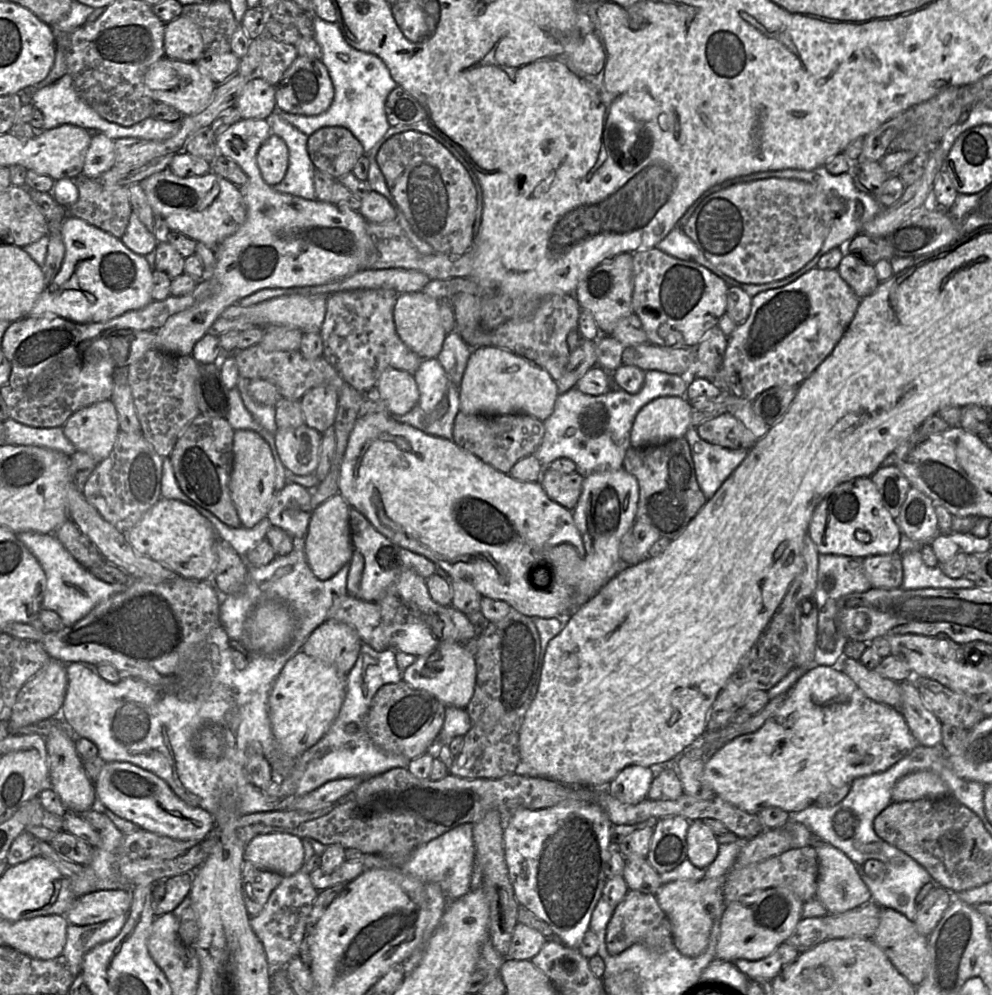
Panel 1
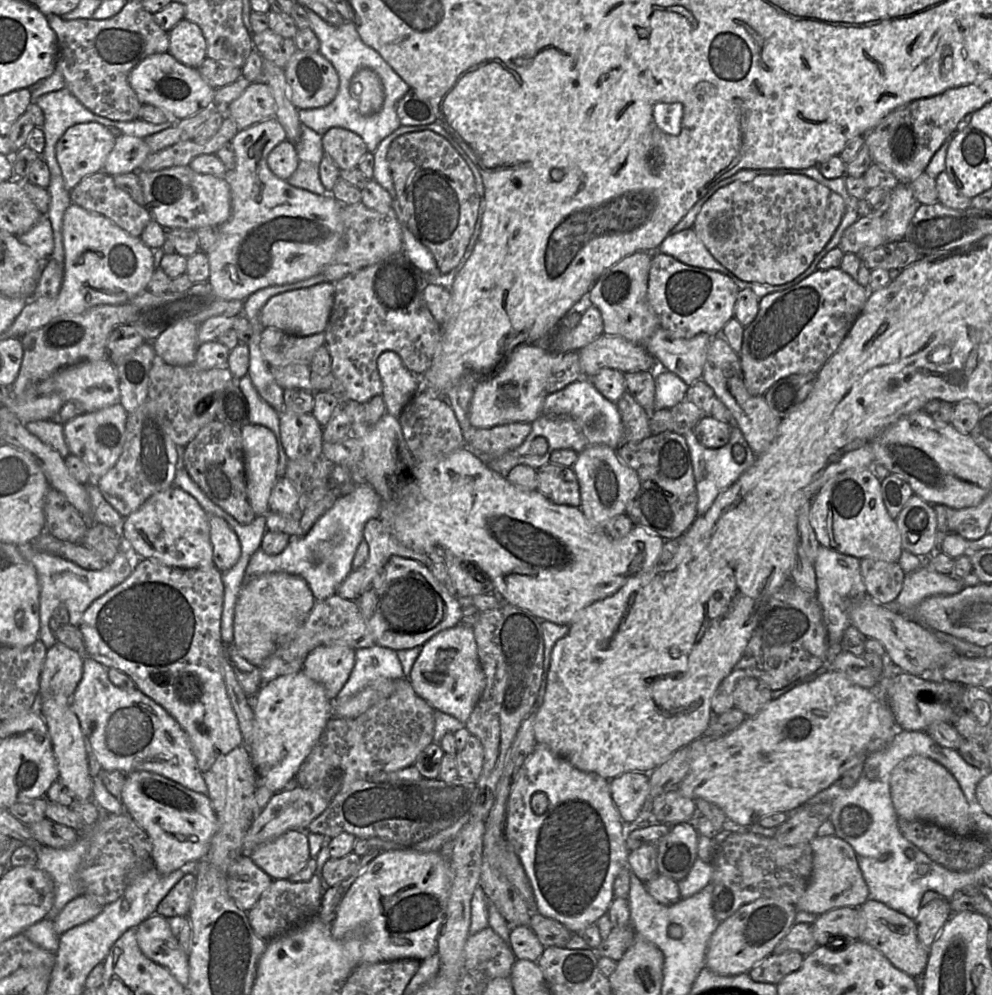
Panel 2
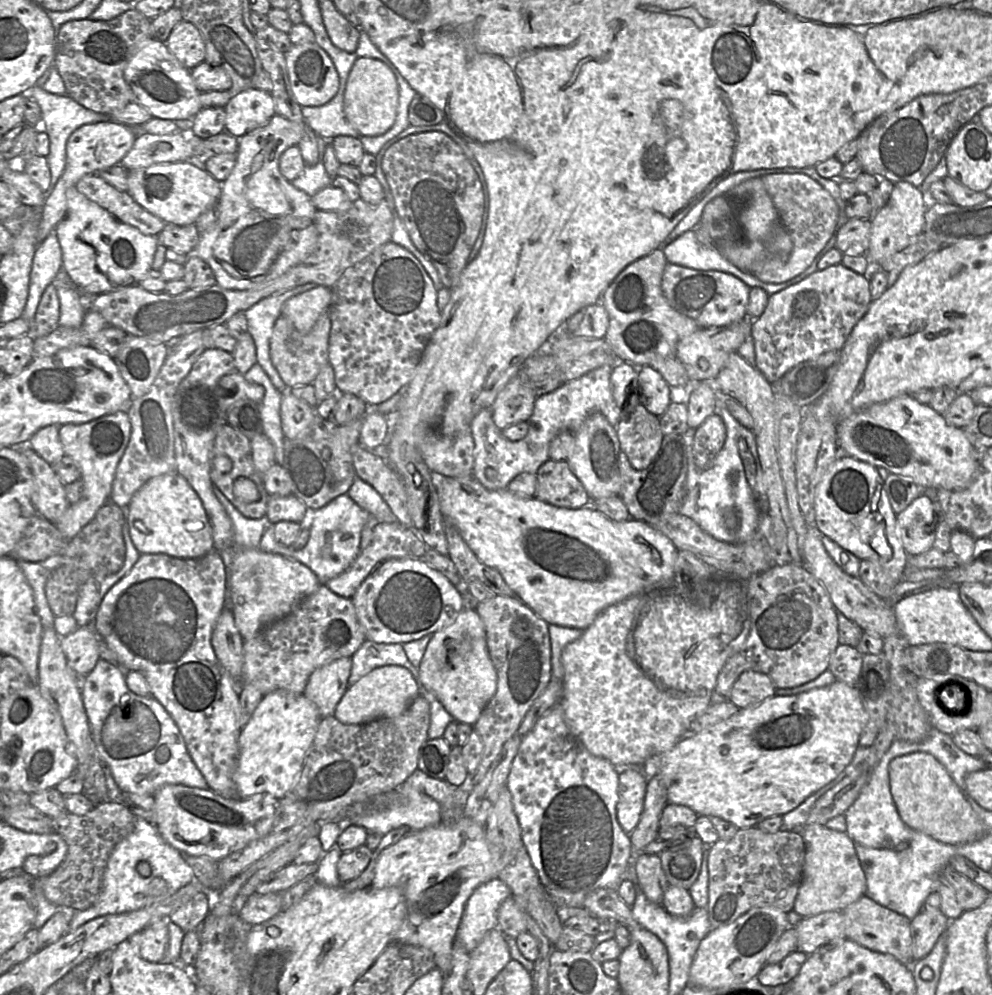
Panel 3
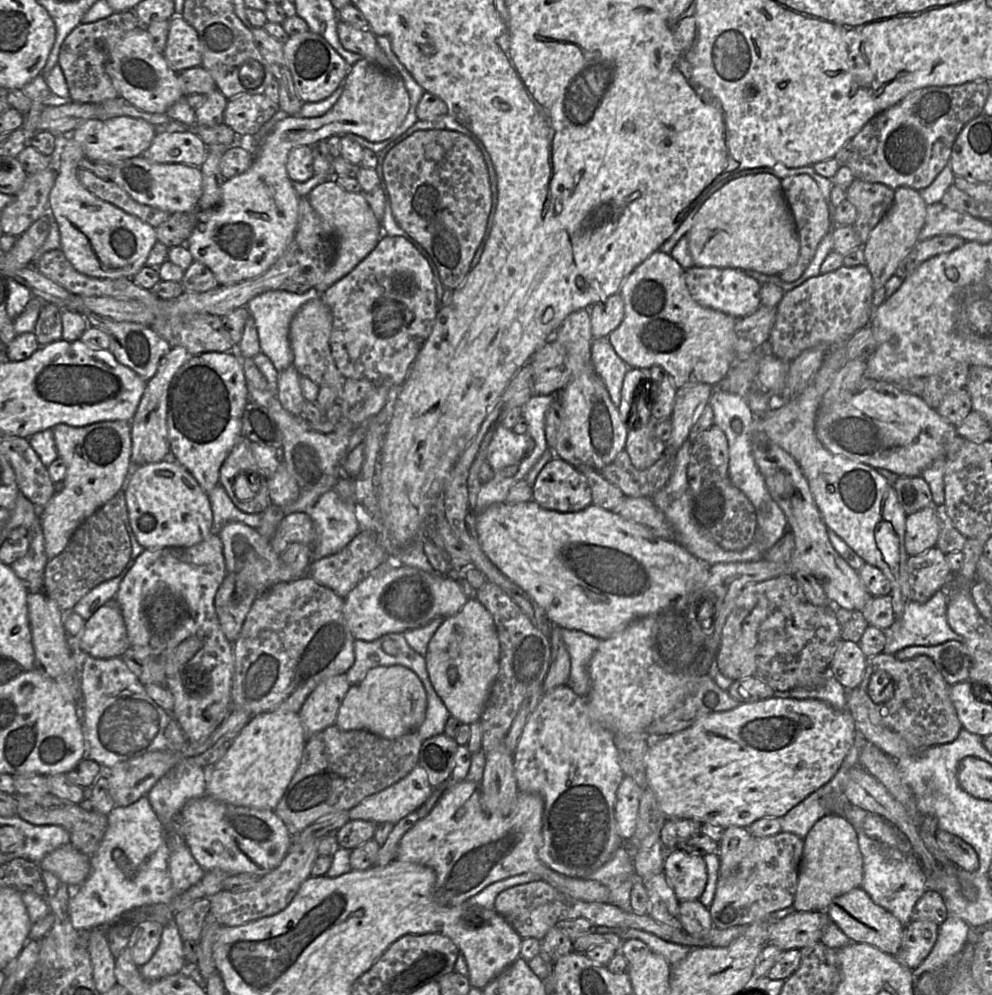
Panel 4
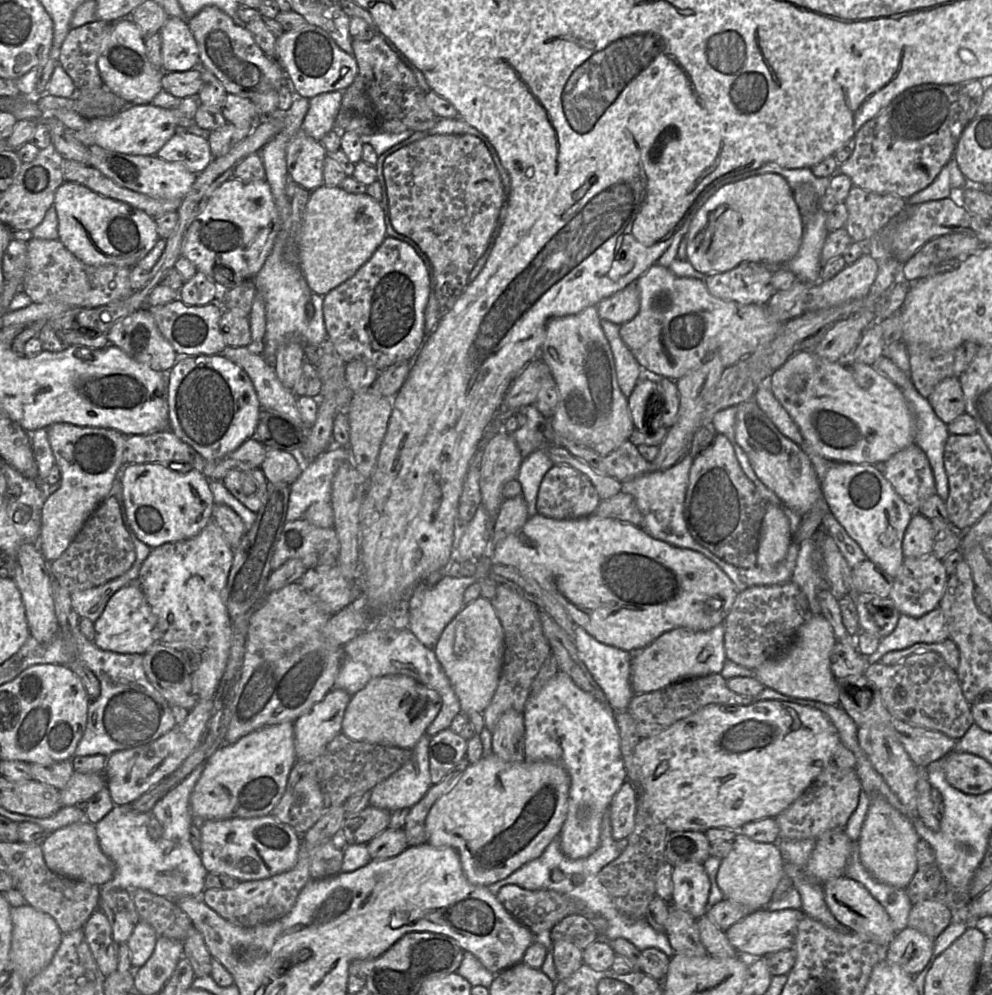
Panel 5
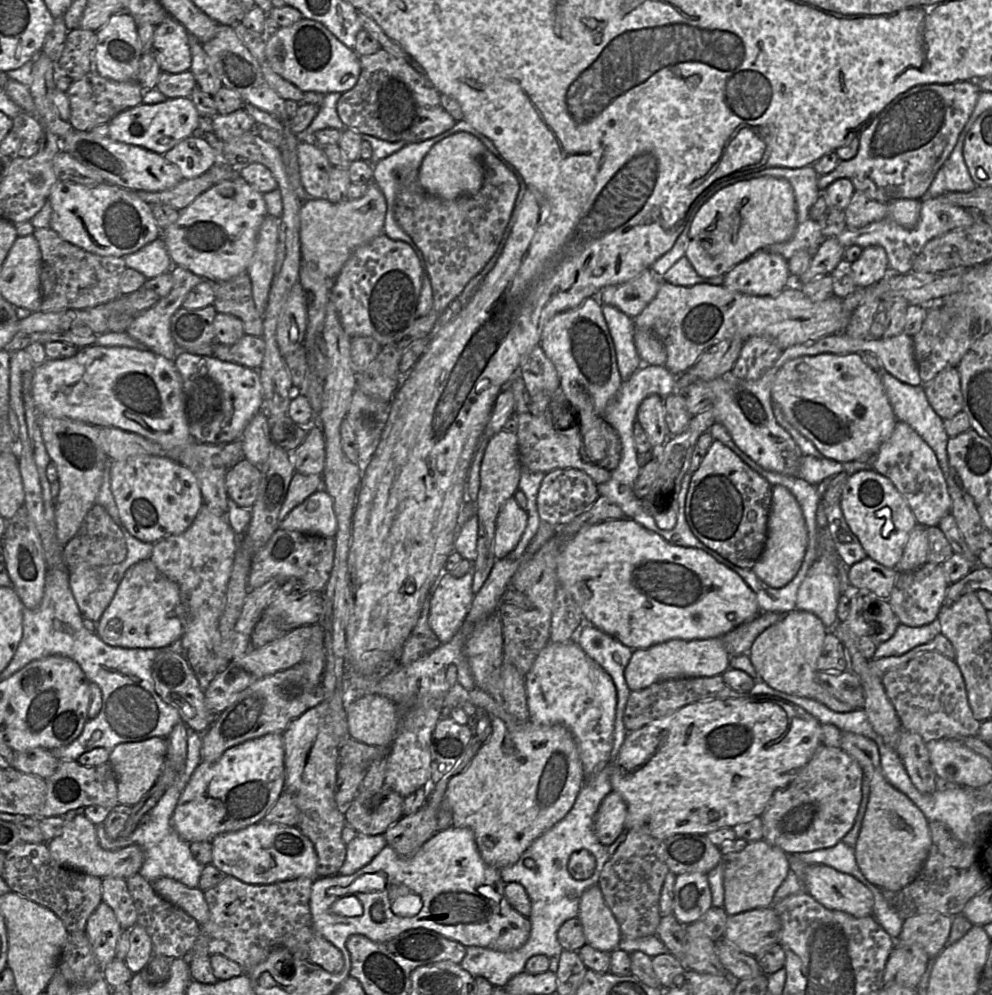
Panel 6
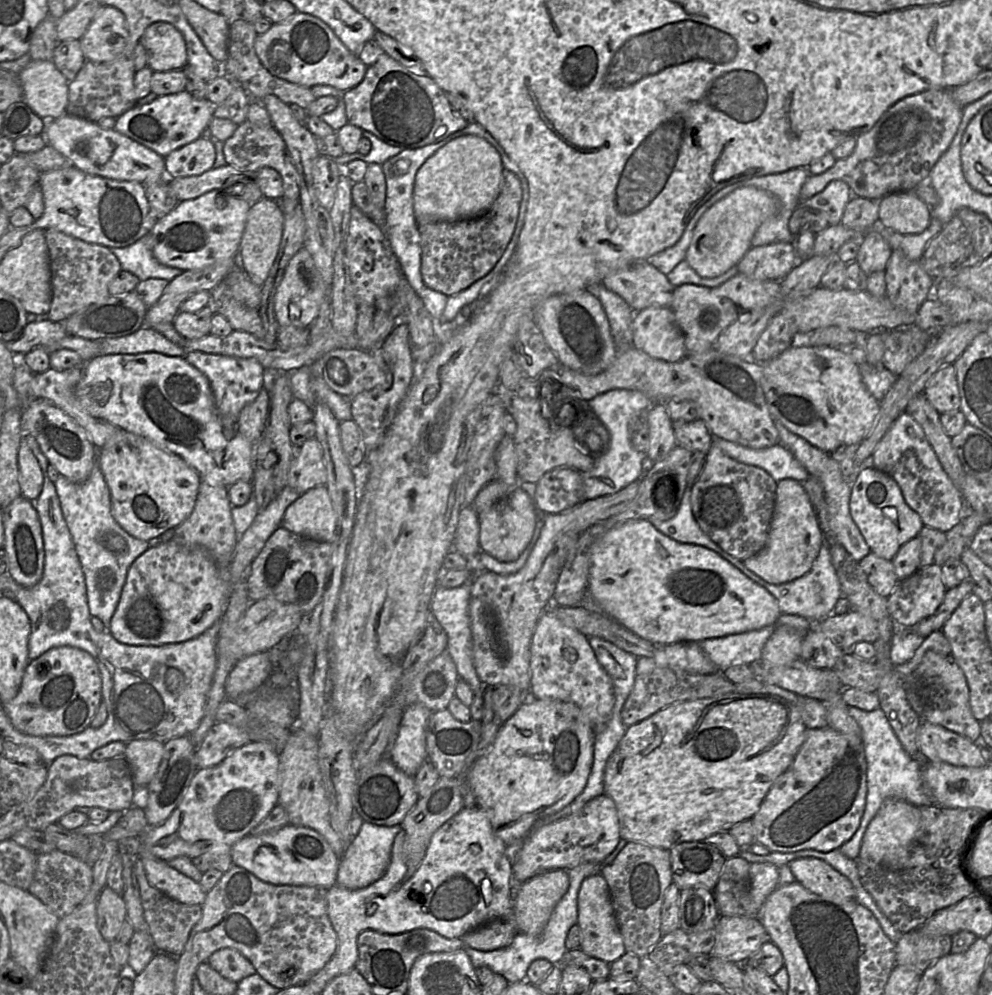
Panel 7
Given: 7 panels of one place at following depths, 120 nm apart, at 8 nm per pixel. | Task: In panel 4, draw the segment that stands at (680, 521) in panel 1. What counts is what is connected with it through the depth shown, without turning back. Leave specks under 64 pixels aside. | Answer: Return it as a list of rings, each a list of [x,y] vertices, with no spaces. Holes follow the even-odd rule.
[[[666,445],[660,459],[645,470],[636,469],[623,449],[615,459],[599,472],[617,486],[625,497],[651,498],[669,481],[675,467],[677,449]]]

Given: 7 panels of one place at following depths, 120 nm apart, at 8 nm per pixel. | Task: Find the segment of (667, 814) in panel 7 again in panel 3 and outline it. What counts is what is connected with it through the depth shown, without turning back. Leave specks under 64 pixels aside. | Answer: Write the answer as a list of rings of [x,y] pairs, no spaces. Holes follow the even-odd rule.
[[[836,680],[833,684],[823,688],[816,688],[791,696],[773,696],[755,706],[739,710],[735,715],[725,721],[717,723],[694,735],[684,736],[672,749],[650,762],[649,766],[653,766],[652,773],[655,773],[661,779],[667,789],[667,803],[687,806],[697,815],[719,817],[730,822],[738,829],[756,827],[761,821],[767,818],[775,816],[782,817],[794,810],[809,796],[816,793],[842,773],[854,758],[867,720],[867,712],[857,686],[850,686],[842,681]]]

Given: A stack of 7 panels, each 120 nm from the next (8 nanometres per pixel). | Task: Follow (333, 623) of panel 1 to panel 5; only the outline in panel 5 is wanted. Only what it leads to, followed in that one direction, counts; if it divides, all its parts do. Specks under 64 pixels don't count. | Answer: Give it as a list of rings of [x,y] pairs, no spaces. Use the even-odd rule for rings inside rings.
[[[332,688],[309,712],[293,722],[297,761],[314,760],[325,751],[327,744],[341,733],[343,716],[350,698],[346,691]]]

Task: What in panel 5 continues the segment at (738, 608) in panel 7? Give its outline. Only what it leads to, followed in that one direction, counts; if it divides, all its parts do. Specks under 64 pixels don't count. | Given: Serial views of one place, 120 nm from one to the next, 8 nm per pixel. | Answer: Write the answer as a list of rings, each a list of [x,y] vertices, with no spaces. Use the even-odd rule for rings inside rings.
[[[535,514],[515,533],[492,546],[492,560],[496,564],[511,566],[522,574],[534,579],[549,592],[566,610],[575,626],[582,627],[588,634],[601,643],[620,648],[631,653],[637,652],[651,644],[663,633],[678,628],[693,631],[707,631],[724,623],[739,594],[731,579],[703,554],[685,548],[674,547],[664,541],[655,539],[640,527],[617,519],[604,518],[591,514],[581,518],[557,520]]]

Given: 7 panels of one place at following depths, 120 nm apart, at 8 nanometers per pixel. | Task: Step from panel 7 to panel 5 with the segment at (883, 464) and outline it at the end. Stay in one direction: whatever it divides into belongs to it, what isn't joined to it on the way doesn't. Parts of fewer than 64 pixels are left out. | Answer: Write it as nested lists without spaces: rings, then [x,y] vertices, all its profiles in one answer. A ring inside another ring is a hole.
[[[915,443],[895,453],[884,462],[884,466],[883,476],[913,514],[918,513],[921,505],[936,494],[929,460]]]

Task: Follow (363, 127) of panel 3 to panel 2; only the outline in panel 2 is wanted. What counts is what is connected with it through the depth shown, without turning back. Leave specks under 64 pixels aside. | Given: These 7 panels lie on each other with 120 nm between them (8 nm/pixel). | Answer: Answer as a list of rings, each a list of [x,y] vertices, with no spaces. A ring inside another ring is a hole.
[[[362,68],[355,73],[350,82],[349,94],[357,111],[364,116],[379,112],[384,103],[380,78],[369,68]]]

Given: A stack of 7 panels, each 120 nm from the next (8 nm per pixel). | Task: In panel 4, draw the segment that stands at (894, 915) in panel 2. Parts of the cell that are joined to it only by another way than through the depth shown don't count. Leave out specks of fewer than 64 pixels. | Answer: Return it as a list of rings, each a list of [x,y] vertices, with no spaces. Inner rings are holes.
[[[854,888],[837,897],[826,912],[854,943],[870,944],[890,955],[898,953],[905,926],[891,912],[874,903],[863,888]]]

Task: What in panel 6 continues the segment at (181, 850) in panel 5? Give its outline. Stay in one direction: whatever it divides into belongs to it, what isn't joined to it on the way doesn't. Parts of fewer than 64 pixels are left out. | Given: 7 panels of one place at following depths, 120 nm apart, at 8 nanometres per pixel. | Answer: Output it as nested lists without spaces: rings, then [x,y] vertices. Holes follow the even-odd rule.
[[[189,728],[185,771],[175,783],[167,789],[156,806],[149,811],[149,820],[145,824],[140,824],[129,836],[118,836],[114,839],[108,837],[106,834],[103,822],[102,824],[96,825],[97,838],[102,848],[115,851],[132,844],[139,845],[142,848],[144,861],[138,873],[151,883],[158,878],[168,877],[190,888],[199,888],[199,880],[204,866],[198,863],[193,857],[190,850],[190,843],[183,840],[173,828],[172,815],[193,772],[199,763],[203,761],[201,755],[201,738],[202,734]]]

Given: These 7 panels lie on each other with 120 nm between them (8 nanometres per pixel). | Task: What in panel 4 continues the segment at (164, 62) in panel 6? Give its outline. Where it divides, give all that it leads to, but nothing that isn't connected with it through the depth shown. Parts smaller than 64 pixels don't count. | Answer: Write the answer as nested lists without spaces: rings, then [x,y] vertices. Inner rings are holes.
[[[180,15],[169,20],[163,55],[176,73],[202,64],[202,44],[197,31]]]

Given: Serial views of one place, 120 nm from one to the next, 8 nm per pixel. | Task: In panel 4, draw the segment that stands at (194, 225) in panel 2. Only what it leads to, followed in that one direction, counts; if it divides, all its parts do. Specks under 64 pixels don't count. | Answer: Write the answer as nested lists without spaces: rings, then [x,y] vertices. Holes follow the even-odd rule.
[[[142,156],[128,158],[128,159],[119,161],[117,163],[109,163],[109,164],[113,165],[111,181],[113,181],[120,188],[122,188],[136,202],[147,205],[147,206],[151,206],[154,208],[158,208],[163,211],[167,211],[171,214],[176,213],[176,212],[181,212],[181,213],[195,212],[195,210],[197,209],[198,201],[202,195],[202,174],[201,174],[201,170],[199,167],[187,165],[183,163],[154,163],[154,162],[150,162],[149,160],[147,160],[146,158]]]

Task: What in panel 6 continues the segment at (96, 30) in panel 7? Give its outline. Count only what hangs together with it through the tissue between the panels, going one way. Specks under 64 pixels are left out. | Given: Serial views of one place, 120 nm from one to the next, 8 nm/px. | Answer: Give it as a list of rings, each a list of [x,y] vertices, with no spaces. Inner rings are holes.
[[[121,12],[114,14],[97,31],[94,70],[101,76],[120,82],[138,80],[142,55],[142,46],[137,24],[130,13]]]

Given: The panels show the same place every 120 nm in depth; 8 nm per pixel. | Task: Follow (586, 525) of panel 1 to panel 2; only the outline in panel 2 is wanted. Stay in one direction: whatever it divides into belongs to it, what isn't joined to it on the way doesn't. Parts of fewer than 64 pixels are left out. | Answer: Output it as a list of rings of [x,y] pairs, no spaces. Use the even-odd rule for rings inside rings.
[[[594,445],[579,452],[572,468],[580,486],[581,511],[592,524],[604,529],[612,518],[626,513],[640,488],[637,473],[621,461],[617,450],[607,445]]]

